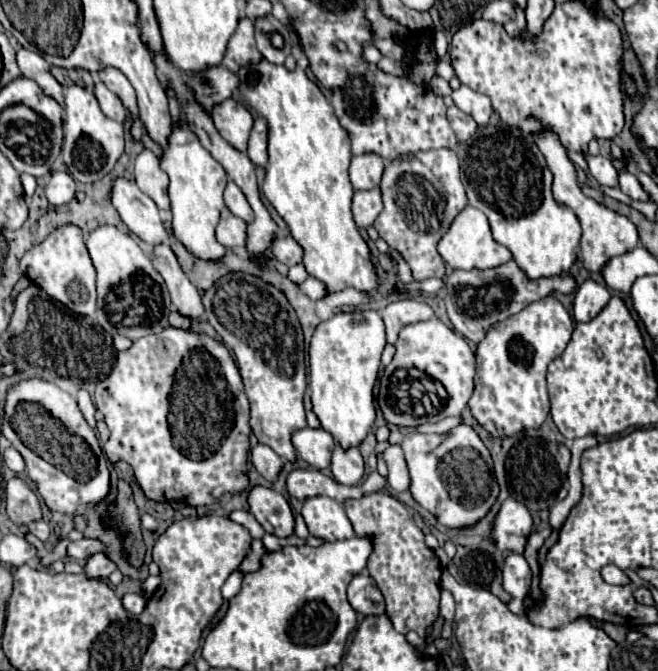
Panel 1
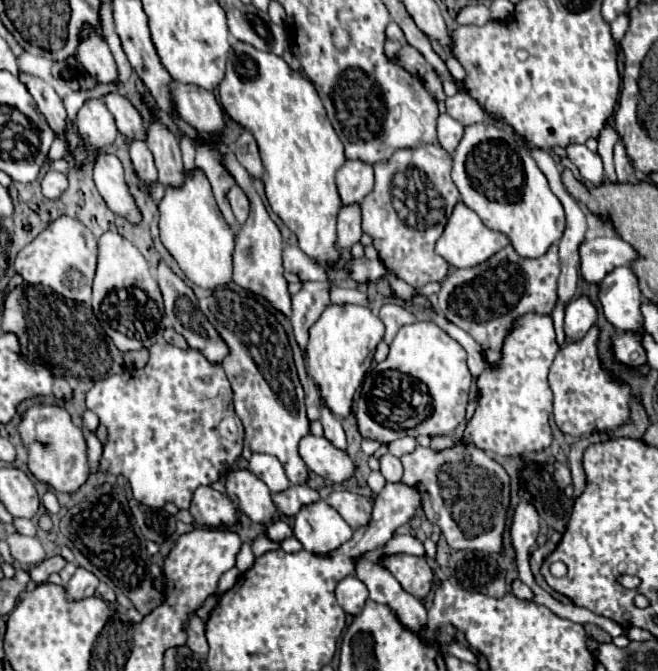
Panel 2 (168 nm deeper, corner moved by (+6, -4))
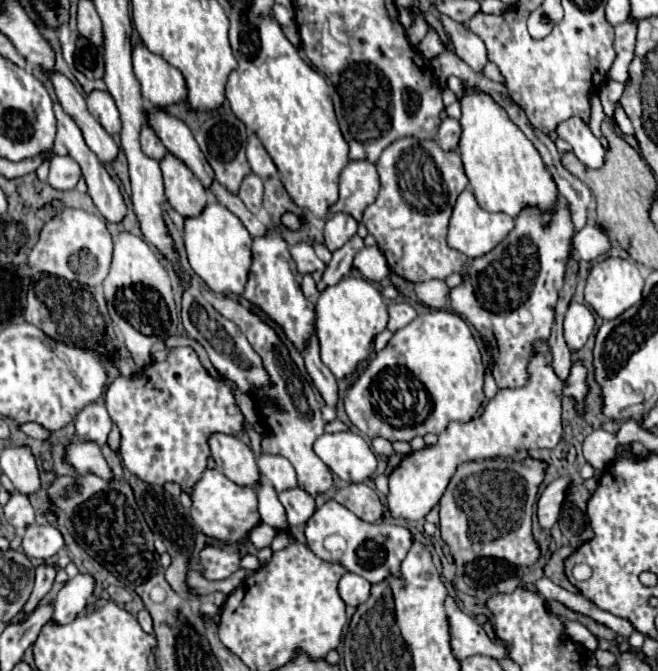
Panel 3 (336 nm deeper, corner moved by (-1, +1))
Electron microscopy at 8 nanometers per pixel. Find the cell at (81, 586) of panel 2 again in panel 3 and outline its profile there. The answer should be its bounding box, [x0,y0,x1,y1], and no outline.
[52,574,94,624]

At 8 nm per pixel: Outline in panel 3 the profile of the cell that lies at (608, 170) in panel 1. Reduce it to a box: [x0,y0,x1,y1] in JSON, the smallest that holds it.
[556,116,604,168]

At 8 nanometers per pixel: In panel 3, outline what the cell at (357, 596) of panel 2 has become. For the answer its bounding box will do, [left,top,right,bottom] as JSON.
[338,572,370,606]

